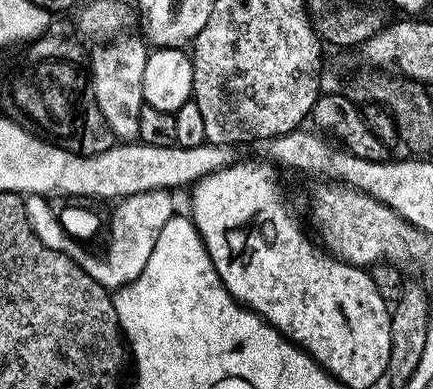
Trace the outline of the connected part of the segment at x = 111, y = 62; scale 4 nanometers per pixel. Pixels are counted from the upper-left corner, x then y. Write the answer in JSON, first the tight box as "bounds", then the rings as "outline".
{"bounds":[89,35,149,142],"outline":[[[124,35],[118,42],[111,42],[100,47],[103,48],[100,52],[92,54],[89,79],[97,106],[101,114],[105,114],[105,122],[109,122],[116,138],[123,142],[131,142],[139,135],[139,115],[145,106],[143,75],[149,48],[142,39],[139,41],[135,36],[126,36]]]}

